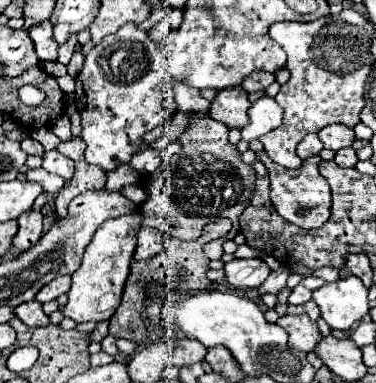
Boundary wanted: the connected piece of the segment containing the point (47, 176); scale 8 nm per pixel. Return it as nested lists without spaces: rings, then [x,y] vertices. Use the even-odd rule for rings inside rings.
[[[44,168],[28,170],[28,172],[26,172],[26,178],[32,180],[32,182],[38,182],[38,184],[44,188],[46,194],[56,194],[56,192],[60,192],[60,190],[64,188],[64,184],[66,184],[64,178],[60,178],[60,176],[56,176],[56,174],[50,174],[50,172],[46,172]]]

